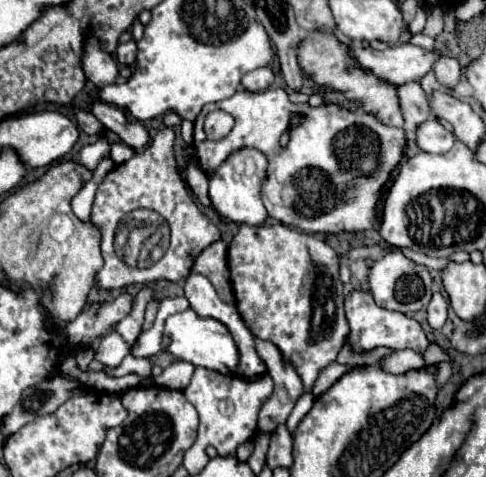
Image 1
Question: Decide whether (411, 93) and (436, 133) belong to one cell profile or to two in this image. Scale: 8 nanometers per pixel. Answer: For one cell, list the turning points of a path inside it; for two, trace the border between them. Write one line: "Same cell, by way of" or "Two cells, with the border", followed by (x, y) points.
Two cells, with the border (416, 149), (417, 127), (419, 127), (419, 125), (421, 125), (421, 123), (424, 123), (427, 119), (430, 119), (432, 116)

